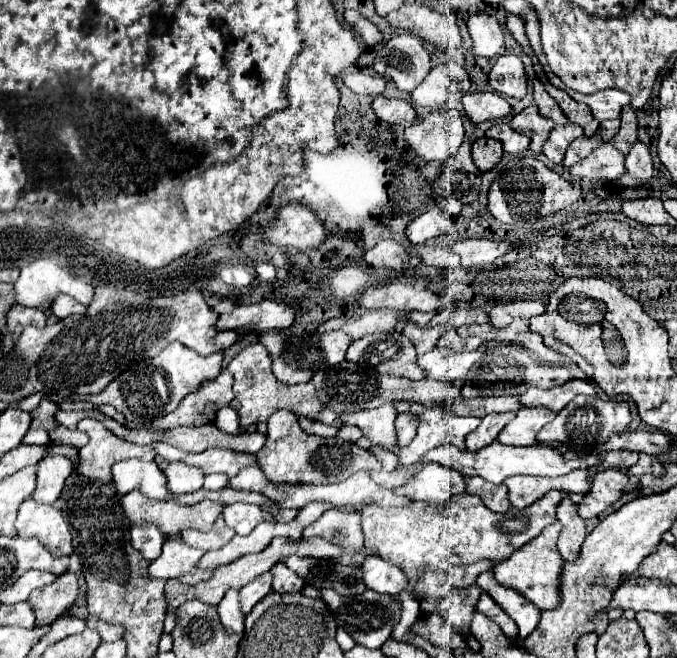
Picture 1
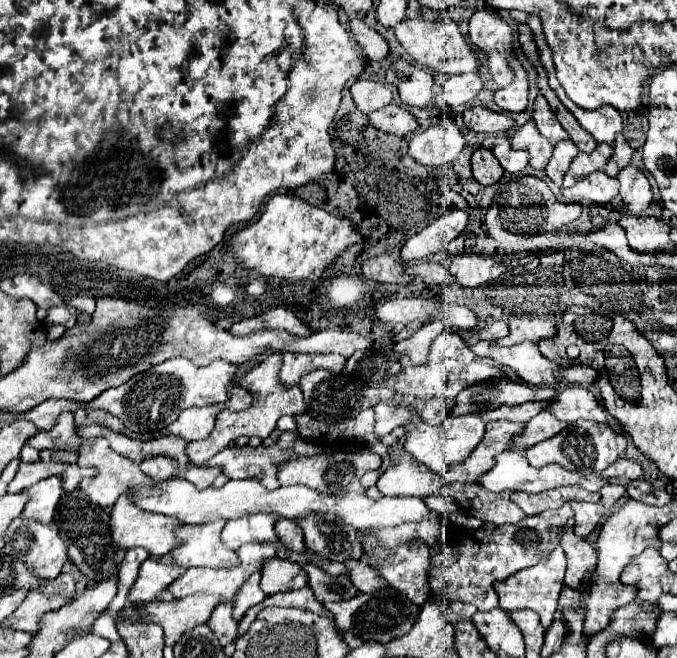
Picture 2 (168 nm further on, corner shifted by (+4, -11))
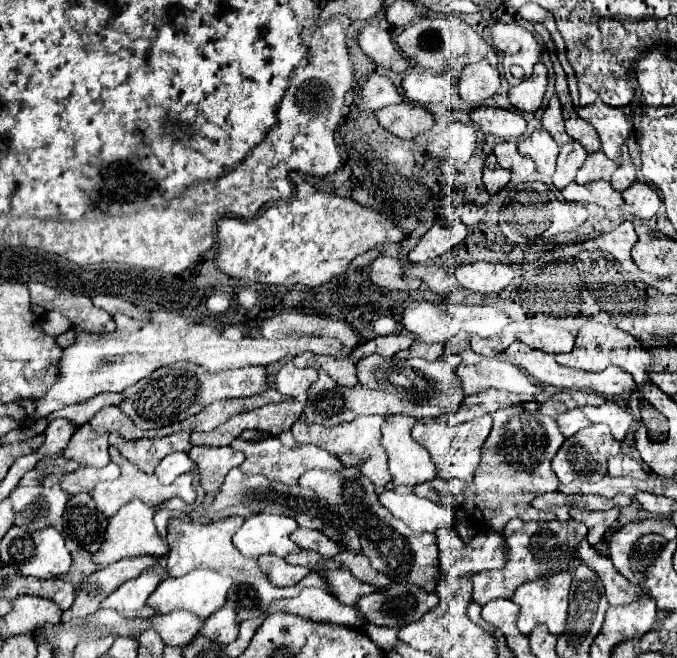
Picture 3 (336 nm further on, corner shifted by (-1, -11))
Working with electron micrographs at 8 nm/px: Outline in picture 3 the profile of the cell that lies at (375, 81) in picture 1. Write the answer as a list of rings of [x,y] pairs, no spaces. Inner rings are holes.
[[[371,75],[367,83],[361,87],[361,97],[363,97],[363,105],[371,111],[379,111],[387,105],[403,101],[397,87],[383,75]]]

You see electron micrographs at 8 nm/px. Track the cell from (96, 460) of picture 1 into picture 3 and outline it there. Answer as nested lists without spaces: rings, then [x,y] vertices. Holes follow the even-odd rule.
[[[109,447],[109,455],[111,455],[111,461],[121,467],[121,477],[115,479],[115,481],[103,481],[103,483],[99,483],[95,489],[89,491],[89,495],[93,497],[97,509],[99,509],[105,517],[115,515],[115,511],[119,511],[119,507],[121,507],[123,503],[131,501],[131,499],[141,499],[141,501],[147,503],[149,507],[157,507],[157,505],[161,505],[163,501],[167,501],[167,499],[171,499],[171,497],[179,497],[179,499],[183,499],[185,503],[193,503],[193,501],[197,499],[197,493],[195,493],[193,487],[191,487],[191,483],[193,483],[191,473],[177,477],[171,485],[163,485],[155,475],[147,475],[147,473],[139,471],[131,461],[127,461],[127,459],[119,453],[117,447]]]

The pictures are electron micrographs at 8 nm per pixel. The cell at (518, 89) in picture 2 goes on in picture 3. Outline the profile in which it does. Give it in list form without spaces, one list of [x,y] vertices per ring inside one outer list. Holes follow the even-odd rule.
[[[537,63],[531,77],[521,81],[521,85],[509,89],[509,103],[521,113],[535,113],[541,107],[547,87],[547,69],[543,63]]]

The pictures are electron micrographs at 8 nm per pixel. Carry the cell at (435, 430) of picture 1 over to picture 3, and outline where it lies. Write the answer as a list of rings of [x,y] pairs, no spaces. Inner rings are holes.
[[[489,415],[461,423],[461,425],[449,425],[445,419],[437,419],[435,423],[421,423],[419,421],[413,427],[411,435],[417,443],[421,443],[429,451],[429,455],[439,471],[439,477],[471,481],[475,469],[481,463],[481,449],[483,449],[485,439],[491,433],[491,425],[493,425],[493,419]]]

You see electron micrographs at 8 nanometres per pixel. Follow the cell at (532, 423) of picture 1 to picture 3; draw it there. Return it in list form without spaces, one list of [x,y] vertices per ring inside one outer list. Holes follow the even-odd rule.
[[[571,409],[571,411],[565,411],[561,415],[557,415],[557,427],[559,431],[565,435],[565,437],[571,437],[575,435],[579,429],[591,425],[589,419],[585,419],[585,415],[581,413],[581,409]]]

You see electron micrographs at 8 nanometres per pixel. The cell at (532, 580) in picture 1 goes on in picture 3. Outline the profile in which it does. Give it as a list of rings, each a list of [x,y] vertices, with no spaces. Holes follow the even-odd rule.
[[[559,571],[551,577],[543,577],[531,583],[523,583],[521,587],[517,587],[515,595],[511,597],[519,607],[519,619],[517,619],[517,627],[519,631],[523,631],[523,635],[529,635],[531,629],[537,623],[545,623],[547,629],[553,635],[561,635],[563,627],[565,627],[565,619],[567,619],[567,605],[569,605],[569,585],[571,585],[571,573],[569,571]]]

